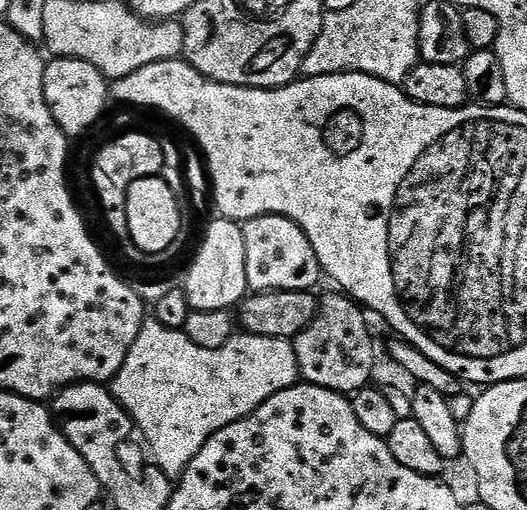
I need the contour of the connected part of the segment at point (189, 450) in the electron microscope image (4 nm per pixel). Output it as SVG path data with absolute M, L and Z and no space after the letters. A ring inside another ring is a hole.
M149 318L139 330L139 338L135 338L135 346L131 346L127 362L123 362L123 366L119 366L119 374L113 376L111 391L125 408L125 413L133 419L136 431L141 431L140 439L152 463L166 476L177 478L215 433L231 426L231 422L247 418L247 414L251 414L267 398L279 394L279 390L287 390L298 383L297 360L277 356L277 348L285 348L285 356L295 356L291 354L293 346L288 340L248 334L234 335L219 350L203 350L203 346L195 346L184 331L165 328L156 318Z

